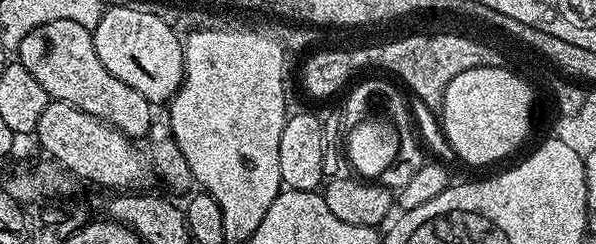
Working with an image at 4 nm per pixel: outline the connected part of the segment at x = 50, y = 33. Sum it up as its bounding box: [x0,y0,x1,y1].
[18,19,153,139]

